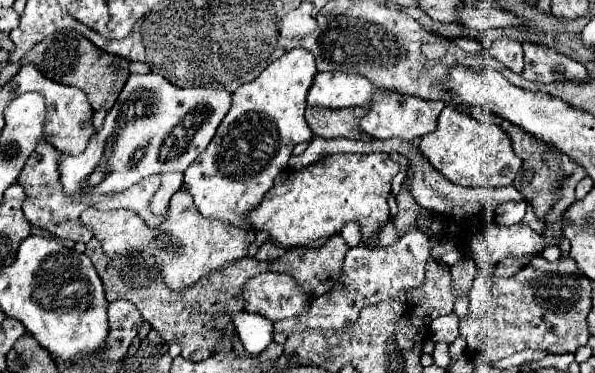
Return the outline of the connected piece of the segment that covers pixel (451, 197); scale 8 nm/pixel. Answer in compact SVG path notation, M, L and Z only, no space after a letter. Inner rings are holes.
M317 138L317 140L311 140L307 150L299 156L291 156L289 158L289 166L291 168L305 168L313 162L317 162L319 158L327 156L327 154L335 154L335 152L399 152L403 154L407 160L409 160L409 170L411 170L411 178L409 178L409 192L411 196L415 198L415 202L425 208L425 210L431 210L431 212L437 212L437 214L445 214L445 216L457 216L457 218L465 218L465 216L471 216L471 214L477 214L488 210L493 212L503 202L507 200L523 200L523 196L515 190L515 186L507 186L507 188L461 188L449 180L445 180L425 158L423 154L419 152L417 144L413 140L403 140L403 138L389 138L389 140L373 140L373 142L353 142L353 140L323 140L323 138Z

